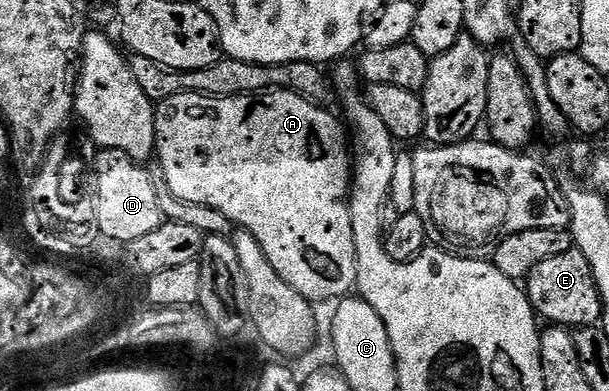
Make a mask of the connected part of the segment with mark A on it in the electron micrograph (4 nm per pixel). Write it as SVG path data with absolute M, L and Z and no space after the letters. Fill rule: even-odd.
M273 90L262 94L252 94L242 98L210 98L208 94L178 94L177 96L169 96L169 100L158 103L155 107L155 152L154 157L159 158L159 166L161 176L167 181L169 192L177 200L185 200L189 204L201 204L213 208L217 212L223 213L226 218L231 221L232 227L249 232L253 236L253 240L257 240L257 244L261 244L261 248L265 251L265 256L269 256L269 264L273 268L277 268L277 276L281 276L281 280L285 280L285 284L289 284L297 292L301 292L301 296L305 296L307 301L312 304L320 304L319 302L327 302L330 298L334 300L342 299L344 296L350 295L356 289L355 277L357 276L357 256L353 248L353 224L349 220L349 208L347 207L347 195L351 185L351 163L353 161L349 153L349 138L345 133L345 126L342 121L339 122L331 115L330 109L317 106L307 98L302 98L300 94L294 94L292 90Z

